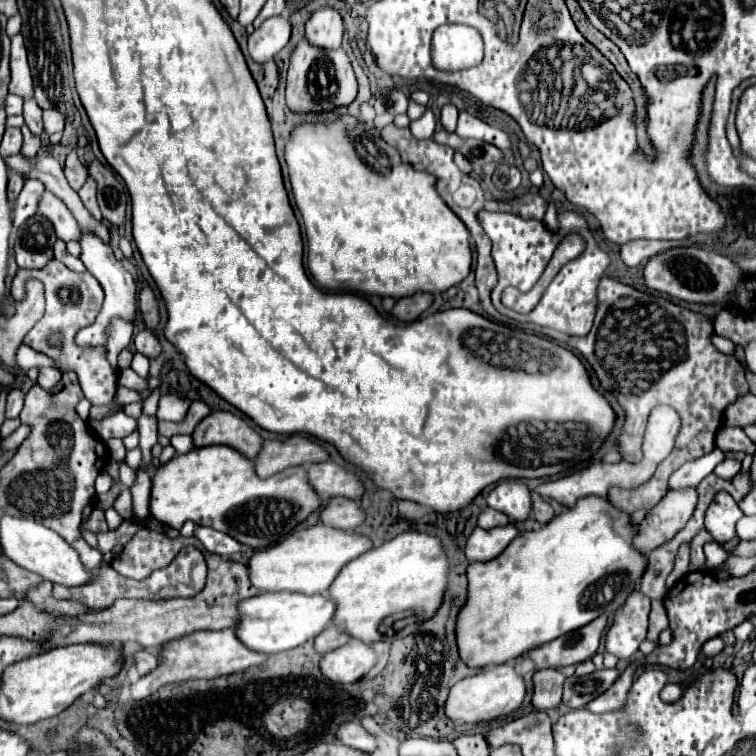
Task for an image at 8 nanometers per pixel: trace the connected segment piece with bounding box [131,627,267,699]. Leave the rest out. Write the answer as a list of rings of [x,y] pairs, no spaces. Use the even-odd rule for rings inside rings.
[[[235,627],[221,629],[221,631],[199,631],[199,633],[191,633],[187,637],[175,639],[161,649],[161,657],[165,661],[153,673],[149,673],[147,677],[143,677],[131,685],[131,697],[133,699],[145,699],[145,697],[153,695],[159,687],[173,683],[173,681],[215,679],[215,677],[245,671],[249,667],[259,667],[267,661],[267,655],[253,653],[249,647],[241,645]]]

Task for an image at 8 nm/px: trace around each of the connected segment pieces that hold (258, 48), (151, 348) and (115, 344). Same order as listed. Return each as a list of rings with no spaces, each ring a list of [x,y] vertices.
[[[287,15],[269,17],[249,35],[249,55],[257,63],[269,61],[275,53],[279,53],[291,37],[291,23]]]
[[[149,329],[137,331],[133,337],[133,343],[135,343],[135,349],[147,357],[157,357],[161,353],[161,345],[159,345],[157,337],[153,335],[153,331],[149,331]]]
[[[115,317],[109,323],[107,341],[105,341],[103,347],[107,351],[107,361],[109,361],[109,365],[113,365],[113,369],[117,369],[117,355],[121,353],[123,347],[129,345],[131,335],[133,335],[133,323],[129,323],[129,321],[121,319],[121,317]]]

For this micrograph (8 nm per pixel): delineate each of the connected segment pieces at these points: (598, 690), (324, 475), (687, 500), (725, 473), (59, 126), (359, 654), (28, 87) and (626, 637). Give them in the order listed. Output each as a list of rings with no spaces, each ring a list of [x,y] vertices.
[[[599,669],[593,675],[567,677],[565,685],[579,685],[579,691],[581,691],[579,695],[583,695],[583,707],[585,707],[591,699],[605,693],[617,681],[619,675],[621,675],[619,669]]]
[[[325,461],[325,463],[315,463],[309,467],[309,481],[311,485],[327,495],[327,497],[349,497],[359,501],[365,493],[365,487],[361,483],[361,479],[347,471],[345,467],[339,467],[333,461]]]
[[[695,487],[667,491],[667,495],[647,513],[645,521],[639,525],[639,535],[633,539],[633,545],[639,551],[649,553],[671,539],[691,519],[697,499]]]
[[[727,457],[727,459],[723,459],[723,461],[715,467],[713,473],[715,473],[717,477],[731,479],[733,475],[739,473],[739,469],[741,469],[741,461],[739,461],[739,459],[733,459],[733,457]]]
[[[45,111],[43,113],[43,125],[45,125],[45,133],[53,135],[57,131],[63,131],[65,117],[59,111]]]
[[[351,639],[347,645],[323,655],[321,671],[333,683],[355,683],[377,663],[377,653],[363,641]]]
[[[11,37],[11,83],[9,93],[15,93],[23,99],[33,97],[33,79],[27,65],[27,51],[23,45],[23,37]]]
[[[641,591],[631,593],[627,603],[615,613],[613,625],[607,631],[605,647],[611,655],[619,659],[631,659],[641,641],[647,637],[647,617],[649,617],[651,601]]]

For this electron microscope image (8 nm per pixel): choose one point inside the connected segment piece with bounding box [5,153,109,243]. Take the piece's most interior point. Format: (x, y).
(45, 168)

